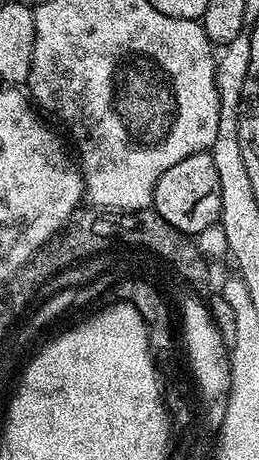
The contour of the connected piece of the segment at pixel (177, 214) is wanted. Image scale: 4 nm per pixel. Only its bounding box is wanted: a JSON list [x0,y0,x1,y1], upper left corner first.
[152,150,222,237]

